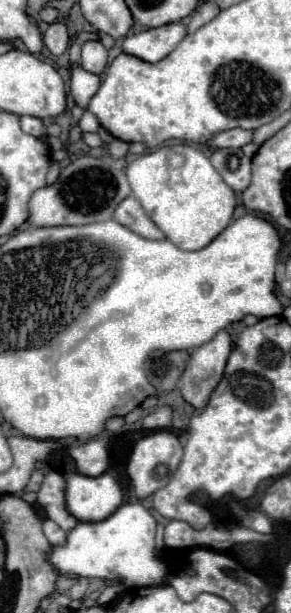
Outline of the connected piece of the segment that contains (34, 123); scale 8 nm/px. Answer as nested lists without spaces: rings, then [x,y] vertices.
[[[20,117],[20,121],[22,121],[22,131],[24,133],[34,135],[38,139],[46,137],[46,127],[44,127],[44,123],[40,119],[36,119],[36,117]]]

